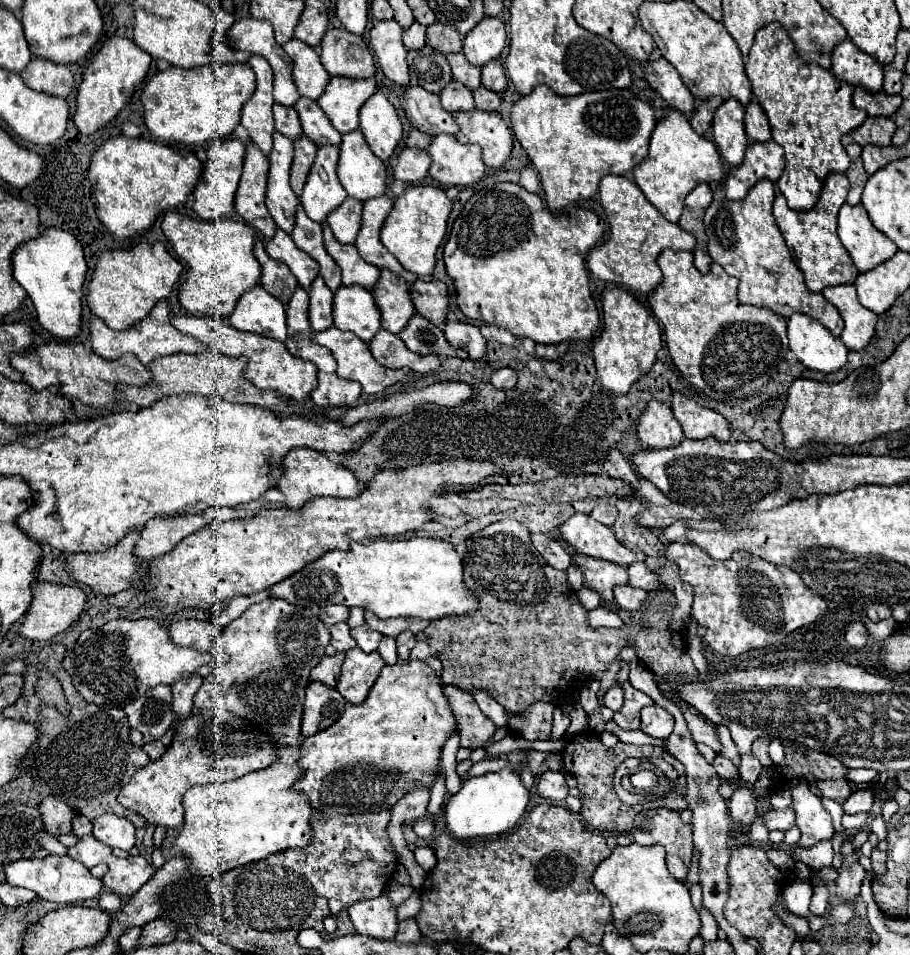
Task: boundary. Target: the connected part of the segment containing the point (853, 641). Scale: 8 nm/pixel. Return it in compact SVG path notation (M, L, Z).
M856 621L856 623L850 623L848 629L846 629L846 643L854 649L862 649L868 641L868 631L864 627L862 621Z

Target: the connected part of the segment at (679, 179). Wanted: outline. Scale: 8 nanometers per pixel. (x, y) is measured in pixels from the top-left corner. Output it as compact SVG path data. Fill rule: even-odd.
M670 111L664 119L658 121L652 139L648 157L634 169L634 181L648 197L648 201L670 221L678 223L686 195L700 183L718 185L726 177L726 167L722 165L722 157L712 141L698 135L688 119L682 113Z

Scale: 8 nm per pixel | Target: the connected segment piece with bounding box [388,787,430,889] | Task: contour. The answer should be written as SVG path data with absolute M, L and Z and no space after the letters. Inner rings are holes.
M420 787L408 793L408 797L402 797L392 807L392 819L388 823L388 835L392 841L392 847L396 851L398 861L402 864L411 878L411 885L419 889L424 884L427 873L418 865L414 853L407 847L406 839L402 835L402 825L406 821L416 821L426 815L426 805L430 799L430 791Z

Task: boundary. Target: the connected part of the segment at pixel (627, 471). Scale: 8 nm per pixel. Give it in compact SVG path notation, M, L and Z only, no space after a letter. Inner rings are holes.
M612 451L608 455L608 461L606 461L606 473L612 475L612 477L620 477L624 481L628 481L630 485L634 485L634 491L638 491L640 483L638 483L638 475L634 473L634 469L630 467L630 463L624 459L624 455L620 451Z

